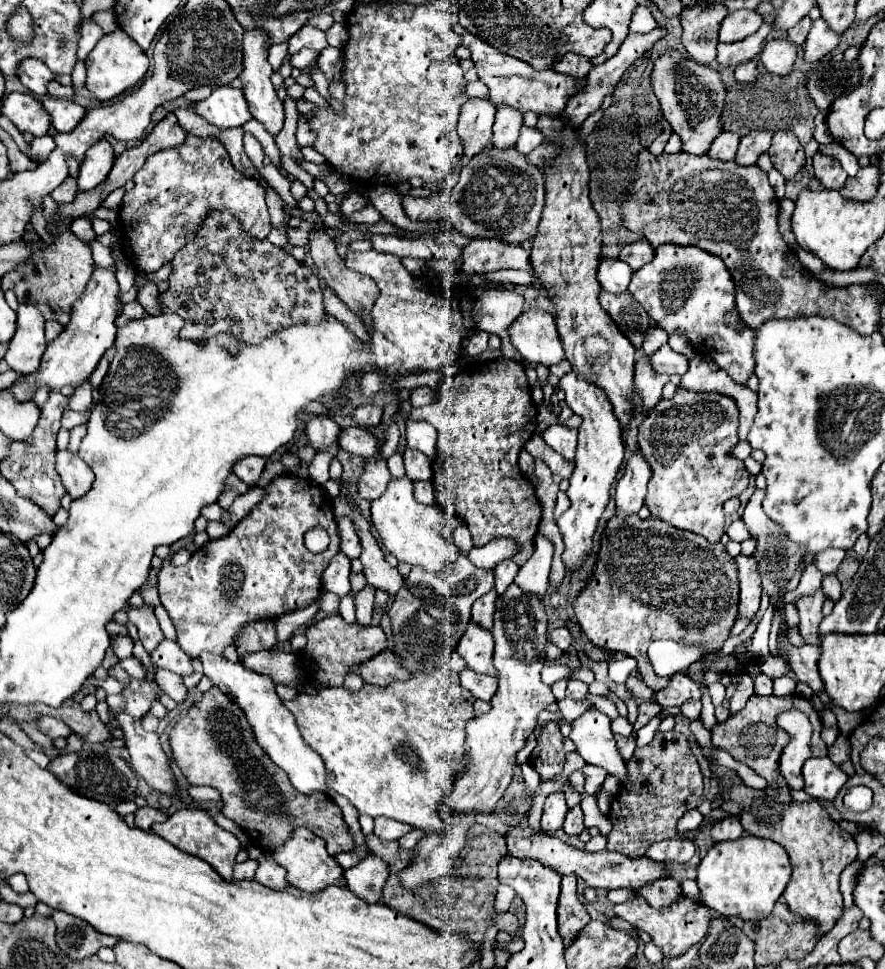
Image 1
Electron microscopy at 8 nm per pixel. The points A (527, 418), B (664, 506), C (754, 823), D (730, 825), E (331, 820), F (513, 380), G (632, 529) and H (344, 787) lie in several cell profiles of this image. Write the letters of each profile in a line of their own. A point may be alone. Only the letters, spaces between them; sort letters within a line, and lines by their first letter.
A F
B
C
D
E
G
H

